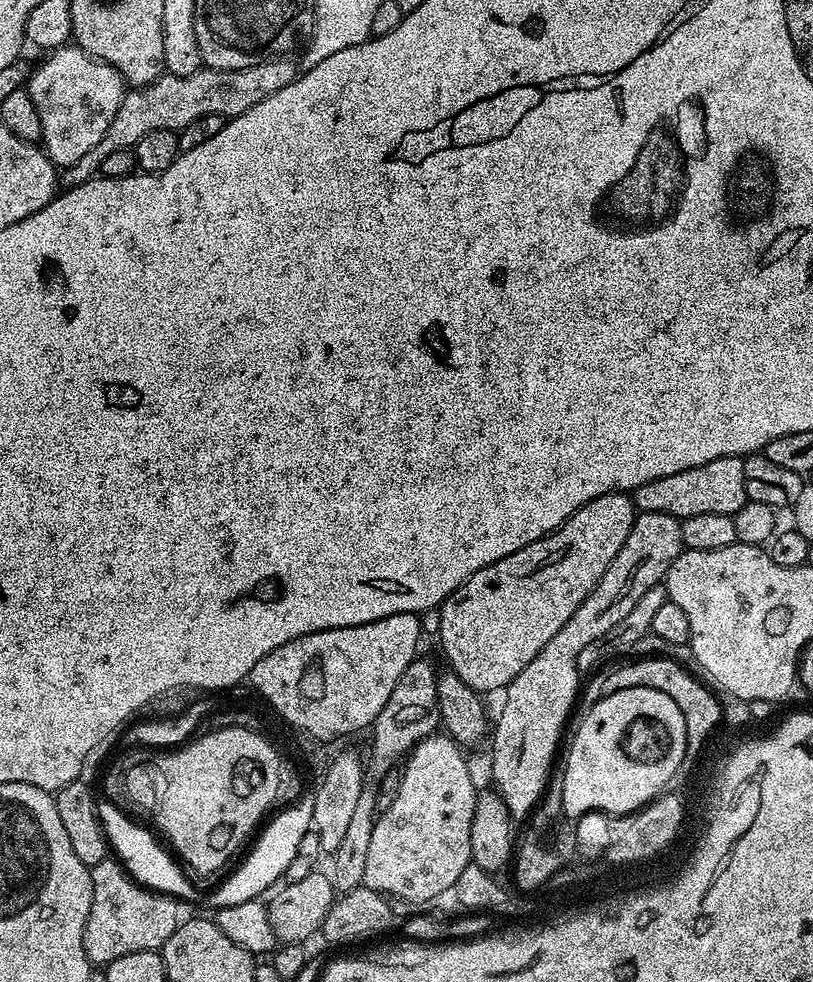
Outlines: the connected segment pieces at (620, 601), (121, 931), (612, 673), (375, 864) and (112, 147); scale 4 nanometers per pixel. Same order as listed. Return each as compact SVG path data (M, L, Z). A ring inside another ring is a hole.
M661 512L639 513L630 534L626 534L626 542L622 542L622 550L614 554L614 562L606 566L606 574L602 574L582 606L570 614L570 622L566 622L566 626L562 626L562 630L558 630L558 634L554 634L554 638L538 650L526 670L522 670L522 674L515 676L503 689L504 705L490 732L492 780L513 821L528 820L553 775L552 759L556 756L564 723L572 712L572 703L575 700L577 703L582 688L578 654L619 628L622 618L634 610L638 598L663 581L674 558L683 551L684 539L676 517Z
M116 858L91 865L92 897L84 927L84 949L93 965L106 966L122 954L138 950L160 950L182 922L181 905L173 897L139 884Z
M654 655L647 658L632 658L629 664L620 664L617 668L602 673L601 676L595 676L593 675L591 677L593 680L589 684L587 681L582 688L582 704L584 700L585 709L593 708L595 704L602 702L602 698L610 698L610 694L618 690L649 688L662 694L668 692L668 695L675 697L684 714L688 716L688 733L690 736L696 736L696 740L700 740L700 736L711 737L715 733L716 723L718 725L721 723L722 704L719 699L716 701L717 693L703 679L695 680L682 665L675 664L672 658Z
M433 734L421 740L403 761L404 773L396 788L396 797L388 804L388 809L379 813L374 834L370 834L370 854L366 857L366 874L363 887L383 894L397 896L408 904L424 906L435 896L451 893L458 874L472 863L470 846L470 826L474 822L478 787L472 781L472 772L464 761L465 753L459 744L447 734Z
M273 58L263 60L249 68L238 70L218 70L207 66L189 76L159 76L153 84L142 88L125 91L118 111L110 122L109 129L102 136L101 142L78 162L63 169L58 180L65 189L77 188L98 173L103 158L117 150L135 149L138 138L150 134L150 130L170 130L176 132L188 123L204 115L220 115L225 118L242 115L250 106L258 106L262 98L270 98L283 88L290 88L298 75L298 64L292 58Z

